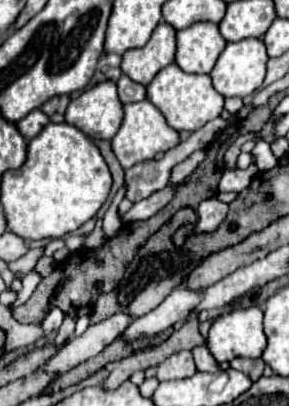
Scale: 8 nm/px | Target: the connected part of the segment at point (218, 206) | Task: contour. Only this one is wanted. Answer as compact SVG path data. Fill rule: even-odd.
M214 196L214 198L208 198L208 200L200 202L196 214L198 214L196 226L194 226L194 230L188 236L214 232L224 222L224 218L228 214L228 204L222 202L218 196Z

